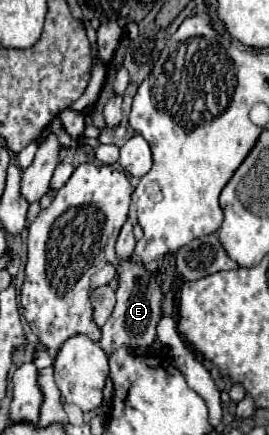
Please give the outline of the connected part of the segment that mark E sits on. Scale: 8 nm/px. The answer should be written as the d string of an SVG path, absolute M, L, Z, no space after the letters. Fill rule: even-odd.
M129 259L119 265L119 289L117 289L117 305L111 319L103 325L103 335L99 339L101 349L111 355L119 347L149 347L155 341L155 329L161 319L161 303L163 293L159 289L157 277L149 275L143 265L135 265Z

